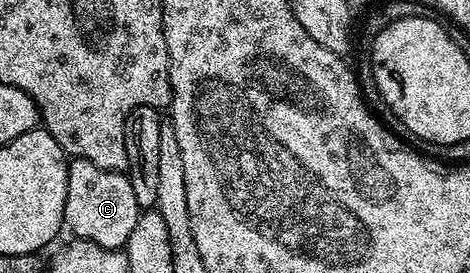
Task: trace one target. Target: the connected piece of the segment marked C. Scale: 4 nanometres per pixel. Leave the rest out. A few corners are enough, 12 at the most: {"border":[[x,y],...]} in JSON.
{"border":[[68,164],[65,231],[125,249],[140,209],[126,172]]}

